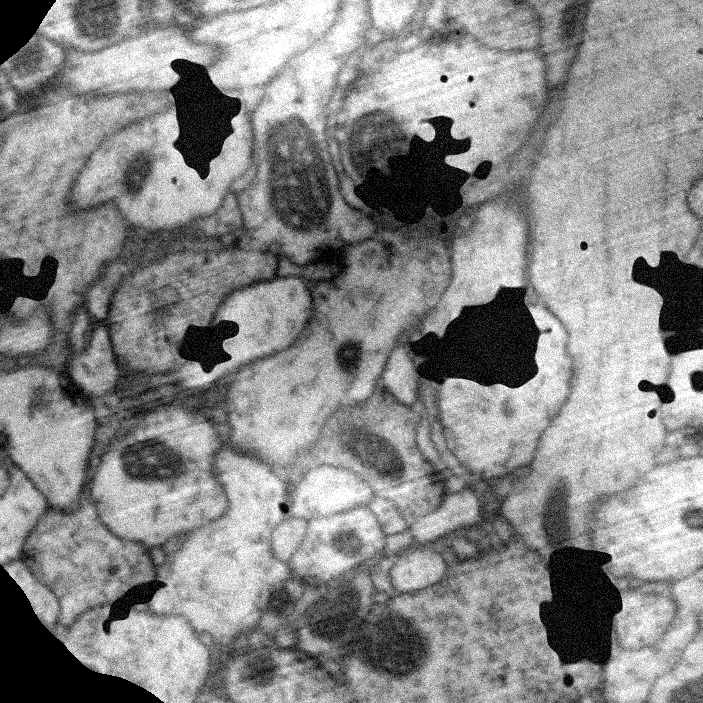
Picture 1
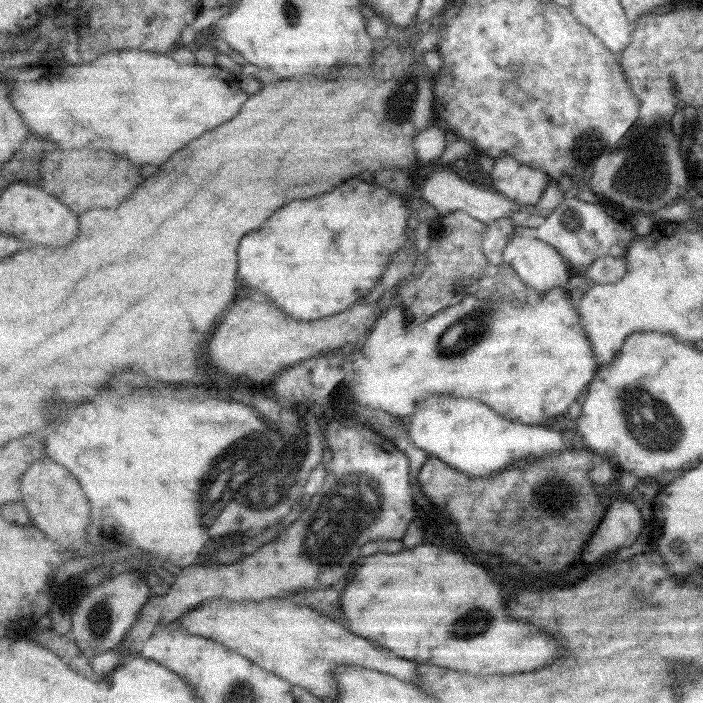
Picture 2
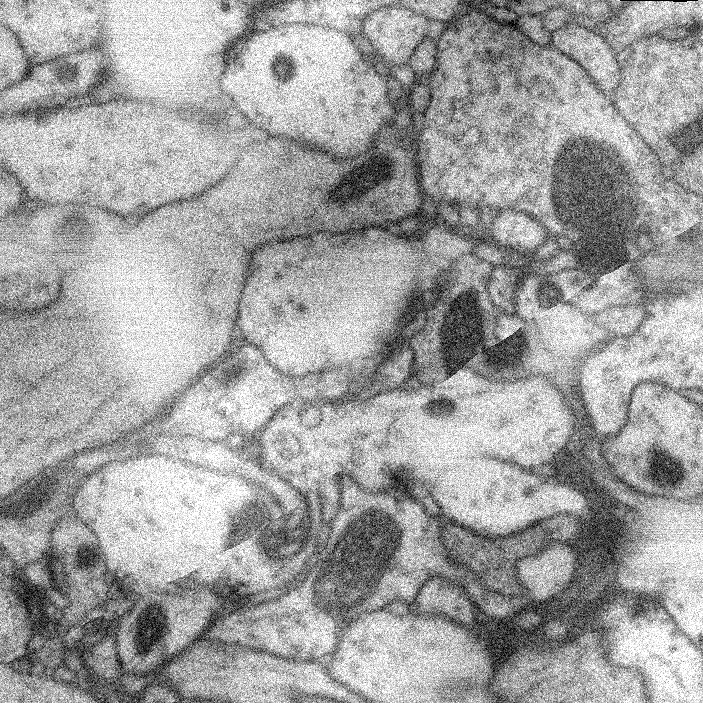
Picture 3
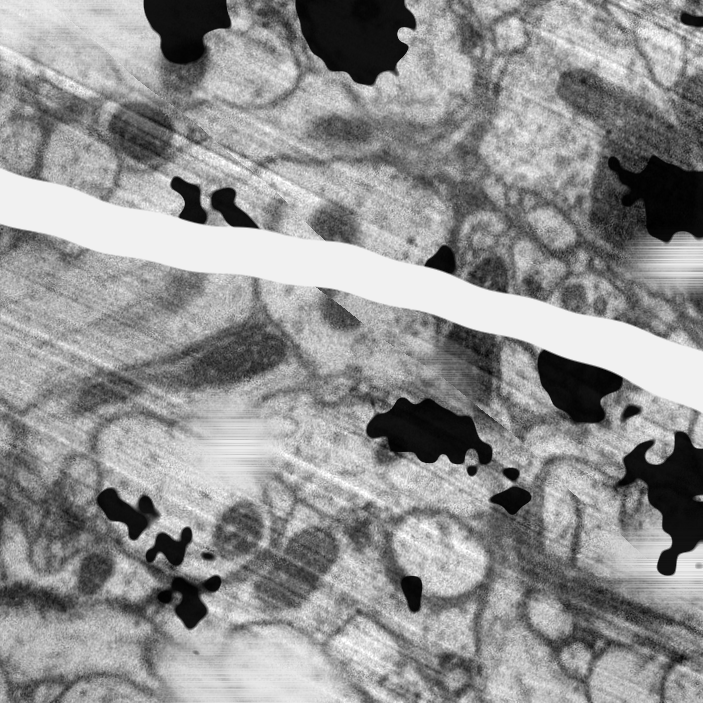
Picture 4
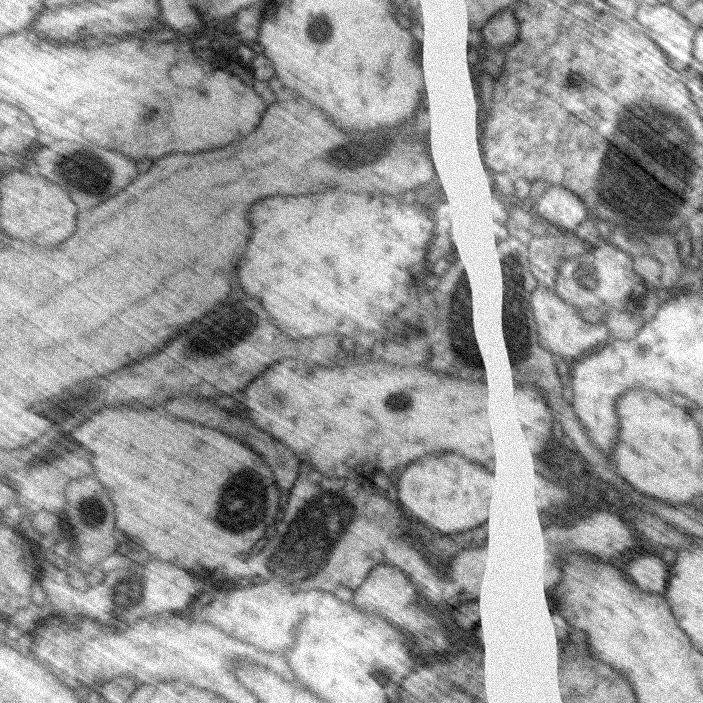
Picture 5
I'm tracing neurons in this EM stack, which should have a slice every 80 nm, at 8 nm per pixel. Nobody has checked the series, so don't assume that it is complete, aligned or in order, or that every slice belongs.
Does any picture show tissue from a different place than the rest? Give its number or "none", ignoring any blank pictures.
none

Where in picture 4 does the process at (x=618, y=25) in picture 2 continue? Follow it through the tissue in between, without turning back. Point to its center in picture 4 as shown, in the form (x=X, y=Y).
(x=668, y=55)

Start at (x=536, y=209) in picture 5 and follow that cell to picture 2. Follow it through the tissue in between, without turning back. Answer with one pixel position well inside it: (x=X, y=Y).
(x=527, y=186)

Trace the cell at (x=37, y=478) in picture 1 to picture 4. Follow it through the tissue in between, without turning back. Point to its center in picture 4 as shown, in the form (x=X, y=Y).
(x=626, y=683)

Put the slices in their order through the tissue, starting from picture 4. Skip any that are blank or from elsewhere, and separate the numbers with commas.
4, 5, 3, 1, 2

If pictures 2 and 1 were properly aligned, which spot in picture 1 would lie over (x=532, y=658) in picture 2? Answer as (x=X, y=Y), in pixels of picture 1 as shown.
(x=61, y=215)

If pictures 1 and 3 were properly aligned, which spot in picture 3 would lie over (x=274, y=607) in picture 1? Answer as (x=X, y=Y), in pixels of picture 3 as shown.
(x=679, y=277)

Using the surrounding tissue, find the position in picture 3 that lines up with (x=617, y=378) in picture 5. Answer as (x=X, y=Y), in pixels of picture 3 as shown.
(x=623, y=380)

